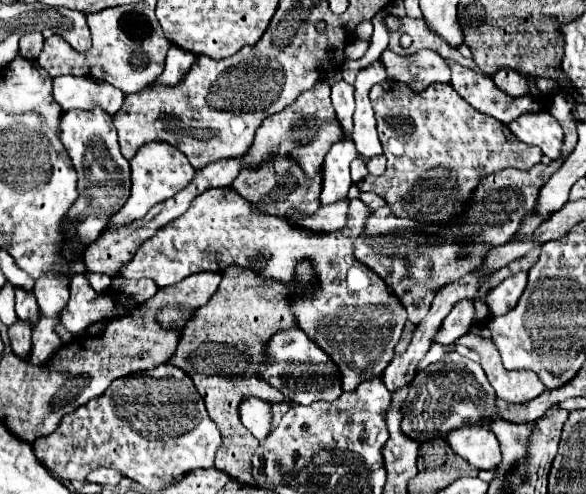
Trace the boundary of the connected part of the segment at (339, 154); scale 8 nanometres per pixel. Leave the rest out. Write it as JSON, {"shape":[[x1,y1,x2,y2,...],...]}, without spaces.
{"shape":[[341,139,329,149,321,167,321,207,331,205,333,201,347,199,347,191,353,183,349,175,349,163,357,157,359,153,355,153,355,145,351,139]]}

